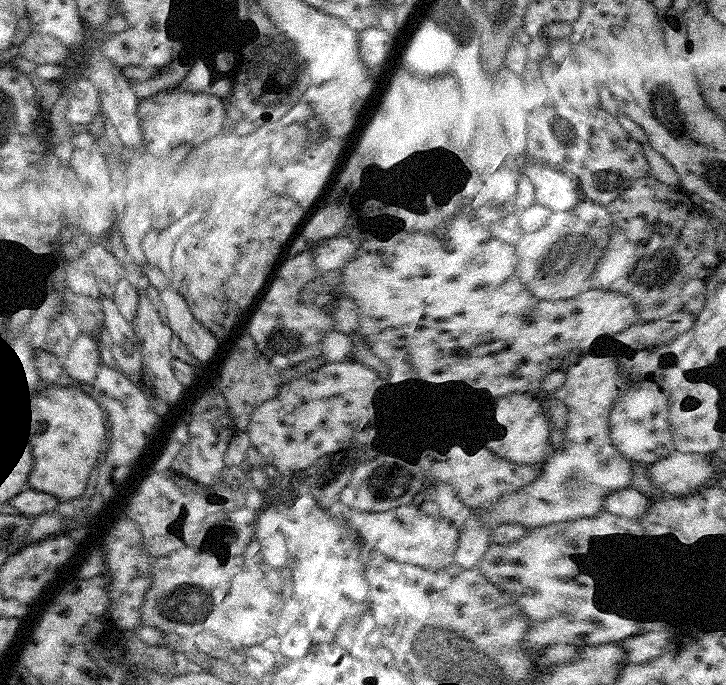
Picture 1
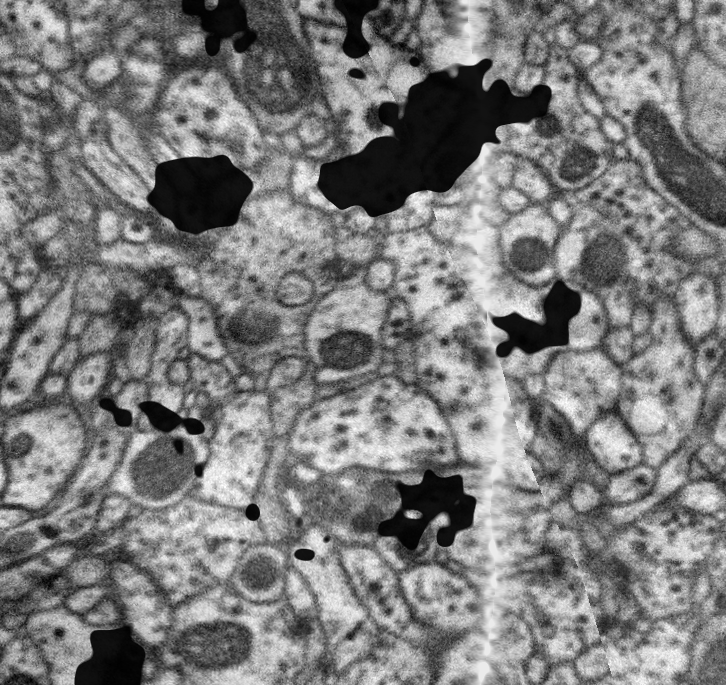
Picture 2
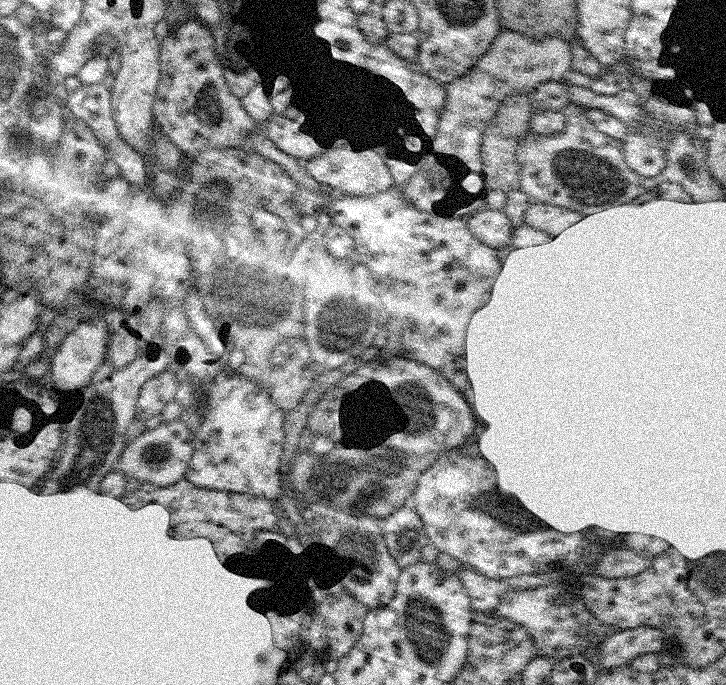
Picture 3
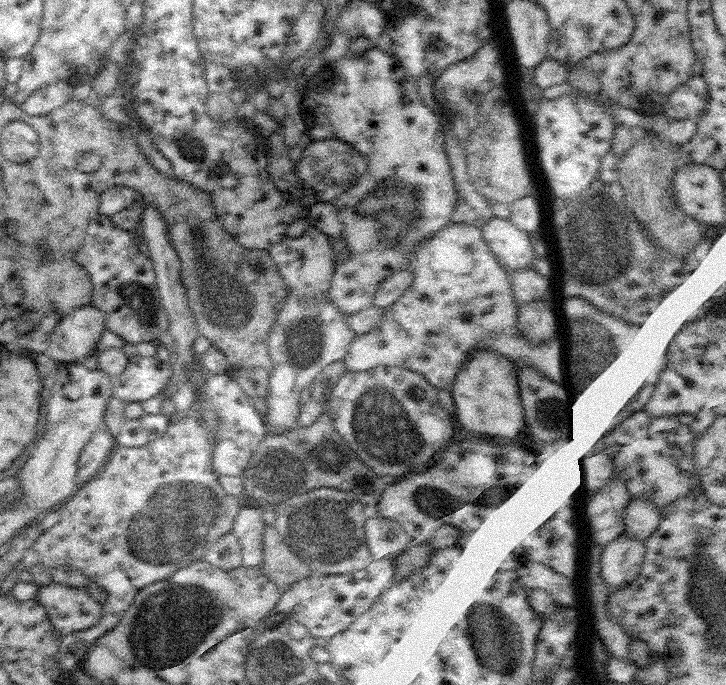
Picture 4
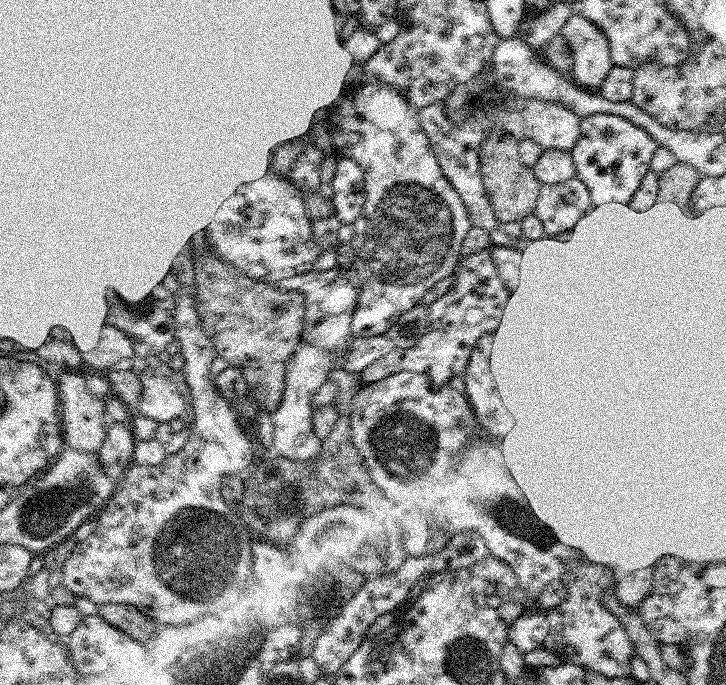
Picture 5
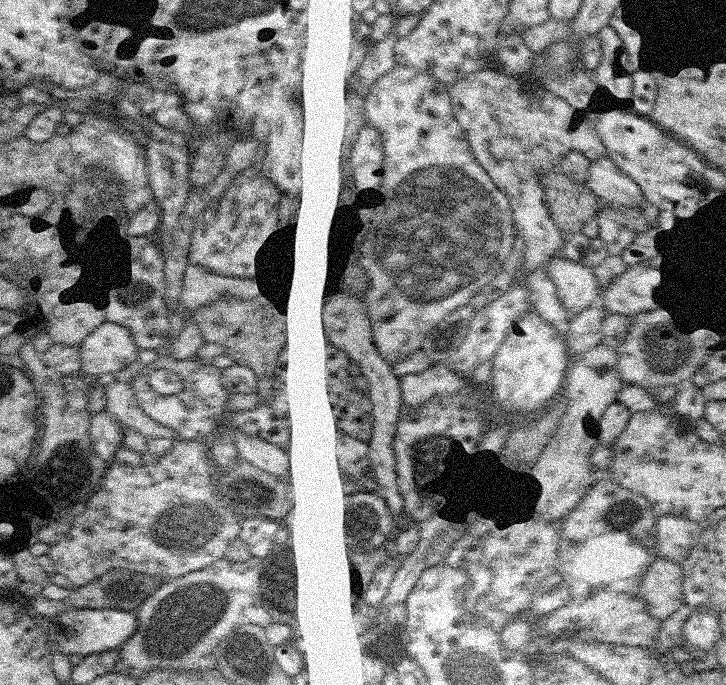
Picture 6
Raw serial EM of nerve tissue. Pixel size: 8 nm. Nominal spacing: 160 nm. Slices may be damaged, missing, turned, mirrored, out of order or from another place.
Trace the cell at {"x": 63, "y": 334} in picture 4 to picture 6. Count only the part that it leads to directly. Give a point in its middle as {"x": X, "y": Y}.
{"x": 110, "y": 348}

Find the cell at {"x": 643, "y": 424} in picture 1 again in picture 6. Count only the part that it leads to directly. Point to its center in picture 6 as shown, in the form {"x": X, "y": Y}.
{"x": 677, "y": 533}

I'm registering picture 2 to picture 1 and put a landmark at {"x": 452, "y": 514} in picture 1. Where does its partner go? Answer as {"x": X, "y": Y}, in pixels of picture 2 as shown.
{"x": 478, "y": 569}

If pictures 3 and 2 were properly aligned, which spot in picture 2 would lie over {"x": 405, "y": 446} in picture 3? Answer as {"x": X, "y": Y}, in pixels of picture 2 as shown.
{"x": 402, "y": 471}

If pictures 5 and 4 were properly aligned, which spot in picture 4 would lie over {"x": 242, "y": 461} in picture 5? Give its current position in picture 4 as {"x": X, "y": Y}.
{"x": 231, "y": 440}

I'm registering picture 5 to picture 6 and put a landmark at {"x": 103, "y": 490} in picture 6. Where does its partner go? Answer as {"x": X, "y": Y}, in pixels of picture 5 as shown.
{"x": 122, "y": 499}

